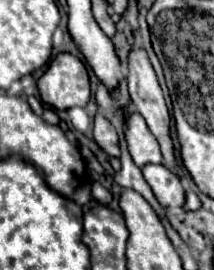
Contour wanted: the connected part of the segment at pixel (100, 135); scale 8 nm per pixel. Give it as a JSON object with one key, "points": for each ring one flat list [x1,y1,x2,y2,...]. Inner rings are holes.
{"points":[[96,114,94,118,94,140,108,156,120,158,120,136,114,126,100,114]]}

